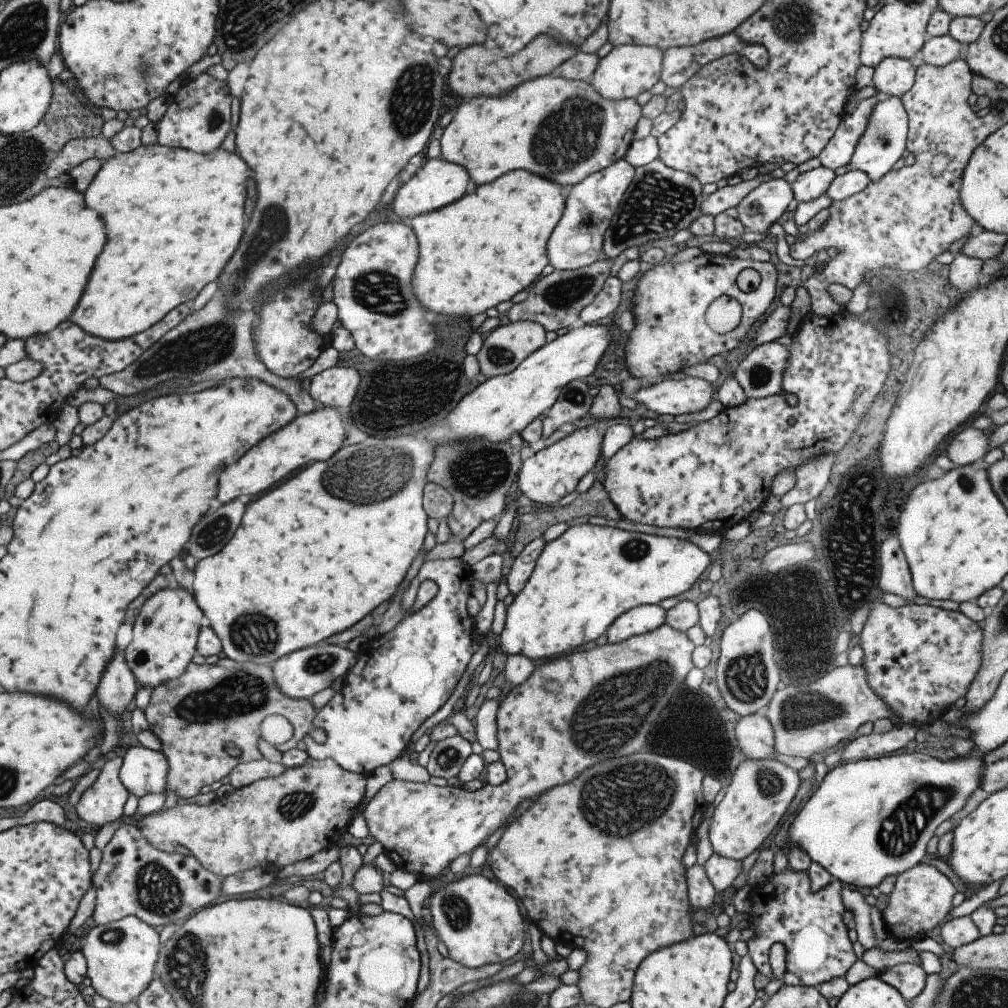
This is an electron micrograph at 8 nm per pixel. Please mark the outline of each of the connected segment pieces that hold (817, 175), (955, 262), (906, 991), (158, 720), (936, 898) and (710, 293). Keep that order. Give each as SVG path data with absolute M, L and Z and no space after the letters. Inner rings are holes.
M823 166L799 173L790 184L792 198L798 203L816 199L824 194L833 177L833 171Z
M959 251L948 264L948 281L962 296L965 296L972 286L977 286L977 274L980 274L981 263L981 259L965 256Z
M901 963L879 972L878 977L910 1003L924 987L926 972L918 964Z
M218 659L215 664L196 665L189 661L185 670L174 679L167 679L152 688L149 702L142 710L148 729L157 737L160 751L165 755L168 769L163 794L172 793L177 798L191 798L207 784L213 784L227 776L235 764L246 763L262 757L259 746L261 721L269 715L284 716L292 726L292 735L287 742L275 748L286 751L295 747L299 740L312 729L312 720L316 715L309 699L292 699L282 695L273 682L270 666L255 663L238 663L234 660ZM233 742L241 751L238 757L232 758L225 753L223 744Z
M919 863L896 876L888 903L882 912L886 936L902 941L915 941L933 930L952 909L951 897L955 894L953 884L931 864Z
M703 252L689 261L653 265L636 282L631 313L634 326L624 346L622 369L642 380L646 387L692 364L705 363L715 354L731 352L749 337L753 322L757 322L773 302L776 274L770 261ZM721 295L732 297L742 309L739 324L722 335L714 333L704 321L709 303Z

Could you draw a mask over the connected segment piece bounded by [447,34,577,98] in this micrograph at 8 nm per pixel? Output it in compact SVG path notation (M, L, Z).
M545 34L533 38L527 46L511 56L501 54L499 48L489 48L489 52L487 52L481 44L477 44L477 46L463 48L455 54L447 82L449 82L451 90L463 98L471 98L471 96L479 96L479 94L493 97L499 96L499 94L504 95L507 90L515 88L517 84L526 80L554 74L558 66L576 52L576 48L571 43L559 42Z

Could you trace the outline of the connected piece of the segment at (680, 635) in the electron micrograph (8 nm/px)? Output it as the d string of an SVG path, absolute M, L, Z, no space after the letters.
M663 624L618 643L596 645L587 650L575 650L545 660L521 684L511 688L498 703L495 717L498 742L496 751L506 770L505 781L497 786L483 784L476 791L469 791L463 786L438 787L429 781L423 783L391 779L362 808L368 834L382 844L383 852L396 868L414 875L423 874L431 879L456 856L470 856L470 852L485 842L522 800L533 800L544 790L573 780L581 770L601 758L617 758L639 752L657 714L663 710L675 688L683 684L685 675L691 670L690 654L694 647L684 632Z

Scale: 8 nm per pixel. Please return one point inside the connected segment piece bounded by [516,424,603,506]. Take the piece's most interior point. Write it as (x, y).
(552, 472)

